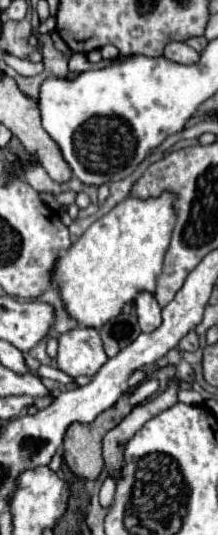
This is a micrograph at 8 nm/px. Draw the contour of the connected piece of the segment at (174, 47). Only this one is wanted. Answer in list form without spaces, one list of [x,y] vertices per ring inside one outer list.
[[[170,42],[164,50],[164,56],[176,64],[196,64],[200,60],[200,54],[184,42]]]

